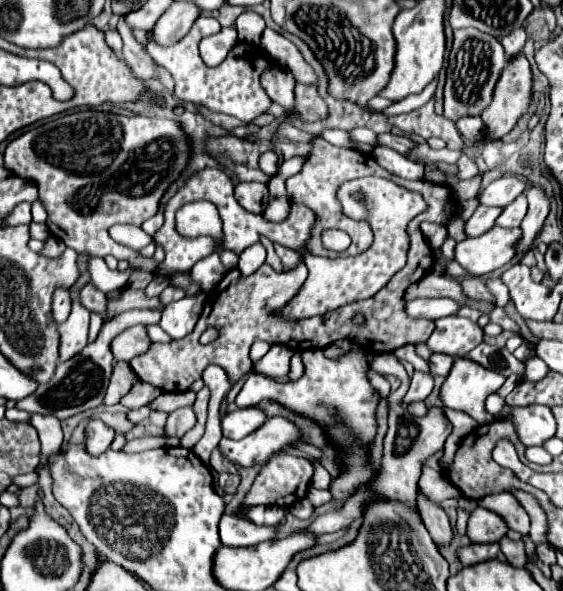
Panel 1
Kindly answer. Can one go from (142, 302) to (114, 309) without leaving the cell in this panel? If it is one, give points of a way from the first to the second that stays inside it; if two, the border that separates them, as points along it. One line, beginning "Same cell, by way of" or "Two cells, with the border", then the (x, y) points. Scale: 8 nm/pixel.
Same cell, by way of (128, 302)

